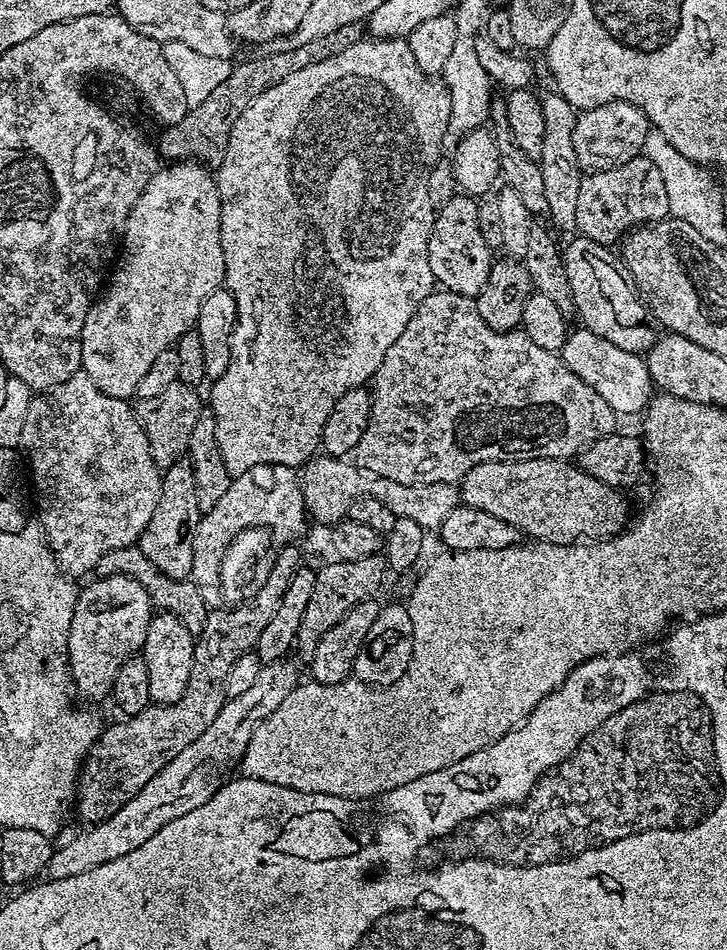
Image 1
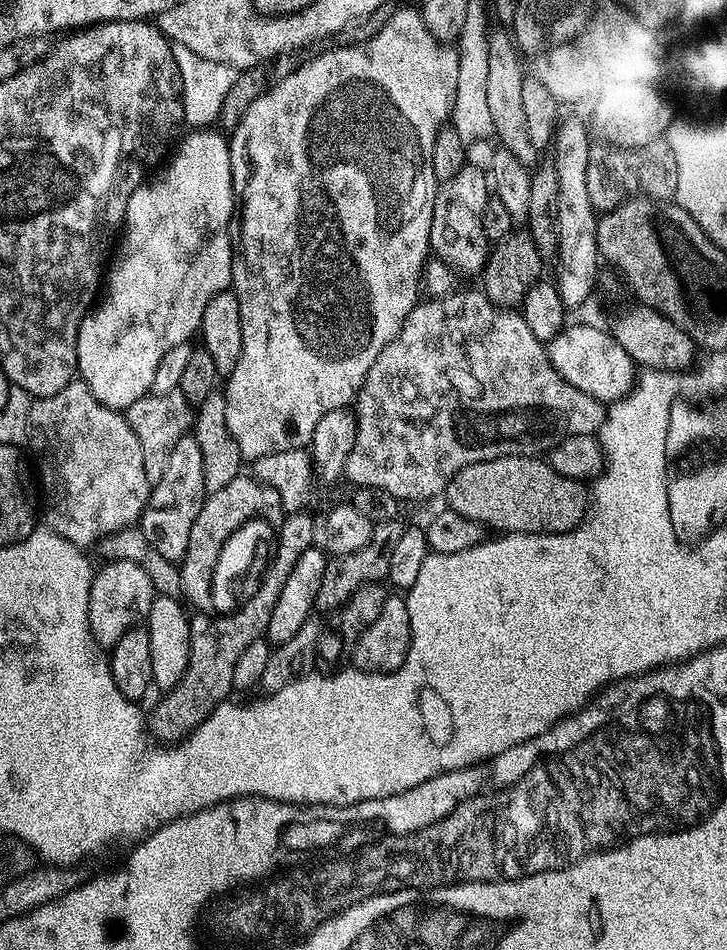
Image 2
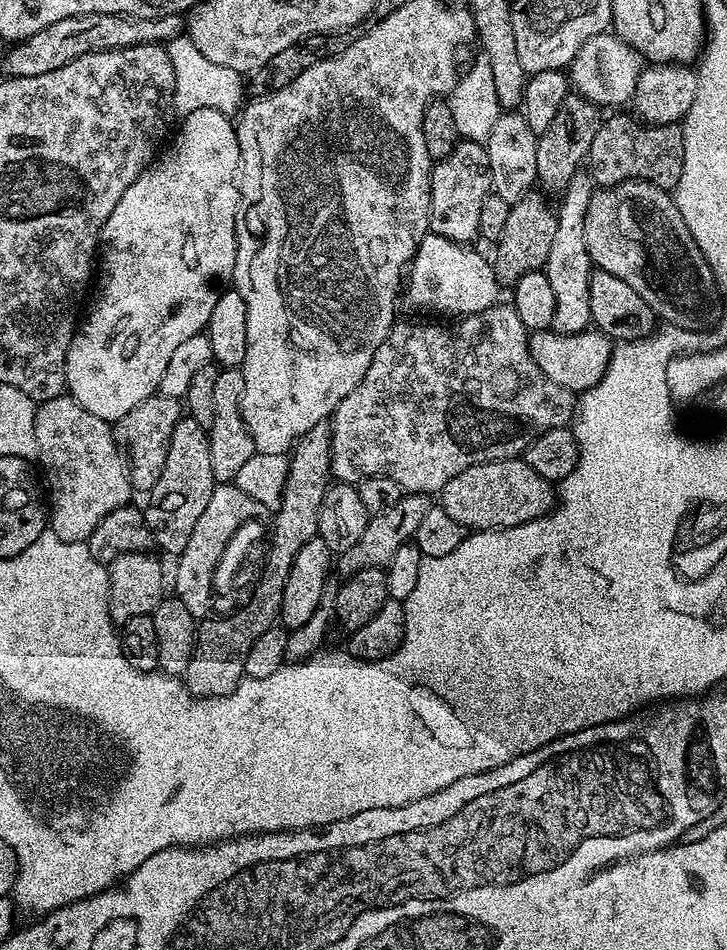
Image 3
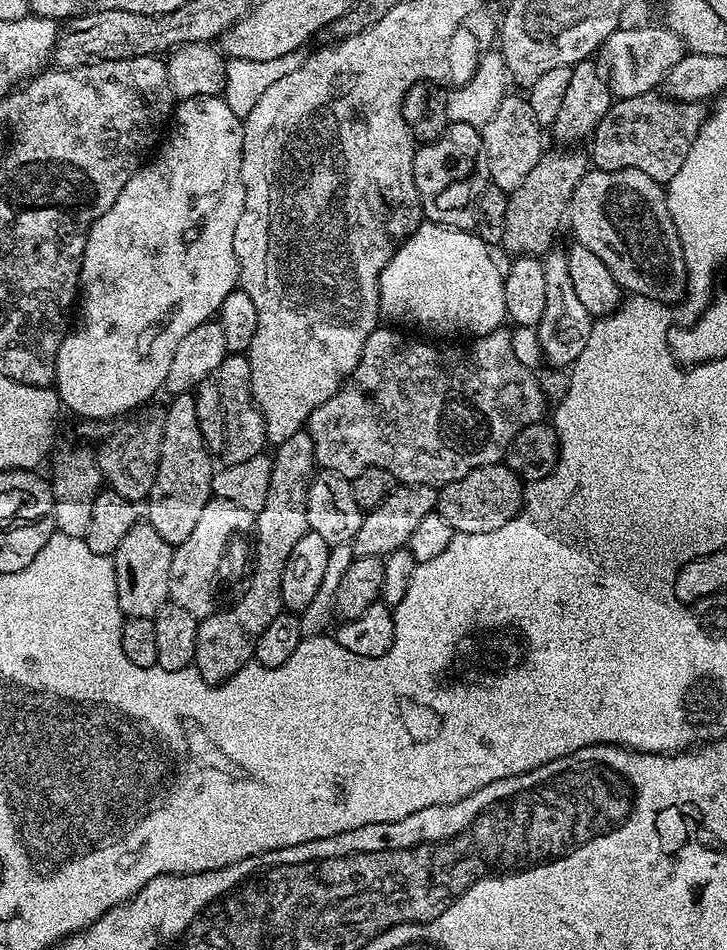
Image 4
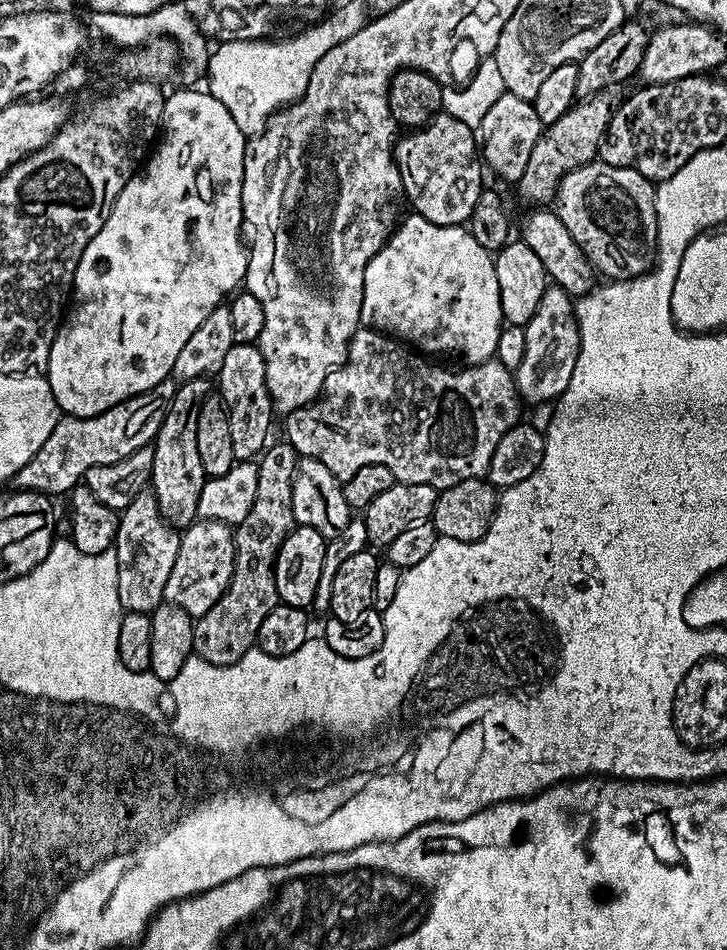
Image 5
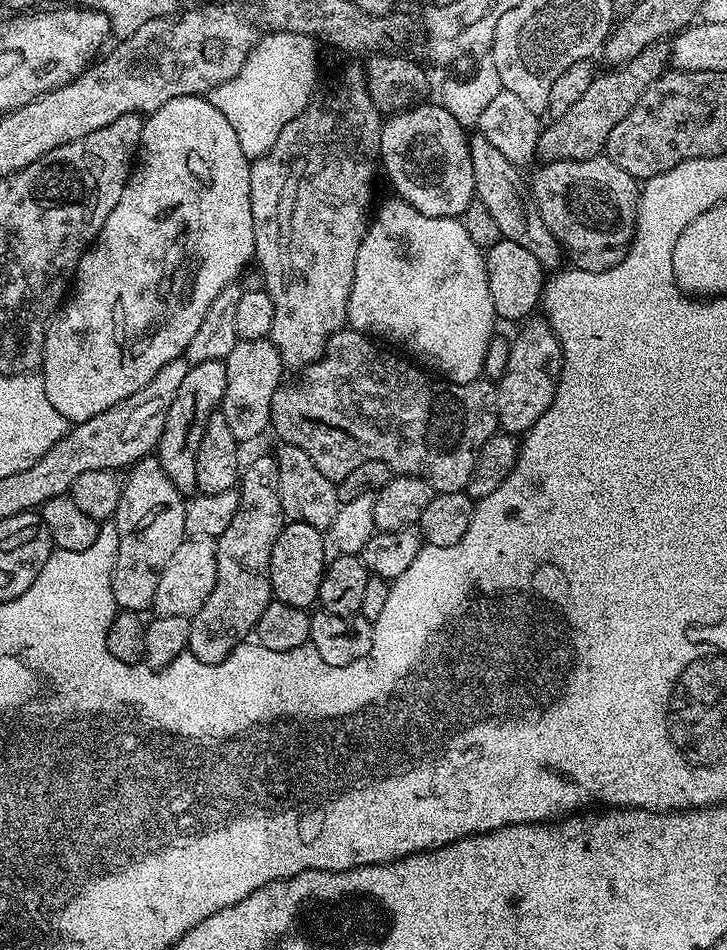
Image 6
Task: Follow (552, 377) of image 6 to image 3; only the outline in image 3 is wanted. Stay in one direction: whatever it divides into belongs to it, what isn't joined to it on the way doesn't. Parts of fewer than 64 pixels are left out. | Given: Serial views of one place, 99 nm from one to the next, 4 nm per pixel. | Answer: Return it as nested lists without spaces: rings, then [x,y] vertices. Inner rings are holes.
[[[581,170],[568,183],[568,188],[562,193],[564,205],[559,205],[558,208],[554,246],[550,246],[550,258],[546,271],[556,298],[556,313],[552,319],[552,328],[560,334],[582,332],[592,324],[590,282],[594,265],[586,246],[586,216],[590,210],[593,191],[594,181],[591,175]]]

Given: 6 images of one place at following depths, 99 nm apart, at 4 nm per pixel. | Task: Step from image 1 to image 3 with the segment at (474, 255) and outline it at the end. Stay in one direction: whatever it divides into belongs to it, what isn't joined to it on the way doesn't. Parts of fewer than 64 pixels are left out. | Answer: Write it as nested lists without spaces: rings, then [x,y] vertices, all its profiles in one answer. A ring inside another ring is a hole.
[[[461,139],[448,156],[441,156],[432,165],[431,231],[455,244],[465,246],[480,236],[482,204],[493,191],[488,149],[479,140]]]

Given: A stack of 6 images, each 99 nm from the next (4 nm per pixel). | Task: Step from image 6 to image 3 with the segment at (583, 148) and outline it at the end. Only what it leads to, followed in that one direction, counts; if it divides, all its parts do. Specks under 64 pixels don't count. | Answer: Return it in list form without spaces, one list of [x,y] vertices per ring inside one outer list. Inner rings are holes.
[[[533,190],[519,197],[512,204],[510,218],[506,218],[506,227],[503,228],[499,240],[494,244],[496,279],[501,285],[515,285],[516,281],[522,279],[526,274],[541,271],[547,265],[550,258],[550,246],[554,246],[558,219],[557,209],[551,208],[547,199],[549,200],[547,195]]]

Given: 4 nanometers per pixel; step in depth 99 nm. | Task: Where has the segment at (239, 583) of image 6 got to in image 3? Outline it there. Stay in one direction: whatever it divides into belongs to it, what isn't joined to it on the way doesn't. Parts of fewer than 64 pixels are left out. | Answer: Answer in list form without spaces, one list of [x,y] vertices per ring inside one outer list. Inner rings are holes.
[[[327,423],[316,424],[296,441],[290,452],[286,486],[280,497],[280,507],[275,509],[276,521],[270,524],[270,543],[266,548],[260,575],[255,581],[252,595],[244,605],[228,615],[217,615],[199,621],[196,629],[196,649],[190,666],[183,674],[189,692],[202,696],[225,696],[245,679],[244,663],[254,638],[277,623],[282,606],[282,590],[286,590],[286,578],[290,566],[294,566],[294,554],[318,535],[320,507],[330,487],[332,476],[332,430]]]

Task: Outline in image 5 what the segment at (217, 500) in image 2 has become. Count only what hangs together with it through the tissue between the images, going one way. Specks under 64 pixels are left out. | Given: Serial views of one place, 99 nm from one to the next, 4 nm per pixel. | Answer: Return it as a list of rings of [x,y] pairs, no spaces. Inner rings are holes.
[[[197,519],[195,524],[183,529],[178,558],[174,558],[174,570],[166,578],[165,601],[174,606],[182,606],[186,614],[198,617],[206,614],[218,598],[230,586],[234,574],[234,528],[217,520]]]

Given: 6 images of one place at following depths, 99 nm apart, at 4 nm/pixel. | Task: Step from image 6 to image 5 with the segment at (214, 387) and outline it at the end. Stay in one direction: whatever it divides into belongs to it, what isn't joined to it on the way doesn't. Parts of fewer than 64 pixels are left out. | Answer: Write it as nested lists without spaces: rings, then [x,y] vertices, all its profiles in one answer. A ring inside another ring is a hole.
[[[185,380],[177,387],[168,407],[166,418],[151,445],[154,450],[154,466],[150,491],[156,497],[160,517],[177,530],[189,528],[198,517],[198,494],[202,494],[205,474],[198,459],[198,410],[210,393],[209,381]]]

